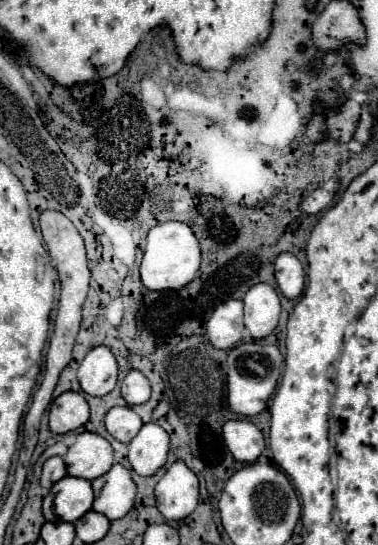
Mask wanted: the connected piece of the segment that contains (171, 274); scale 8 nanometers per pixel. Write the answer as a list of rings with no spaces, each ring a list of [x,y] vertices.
[[[167,221],[163,225],[153,227],[147,235],[147,245],[141,261],[141,283],[149,291],[169,291],[169,289],[179,291],[195,279],[199,263],[201,263],[201,249],[191,227],[179,221]]]

